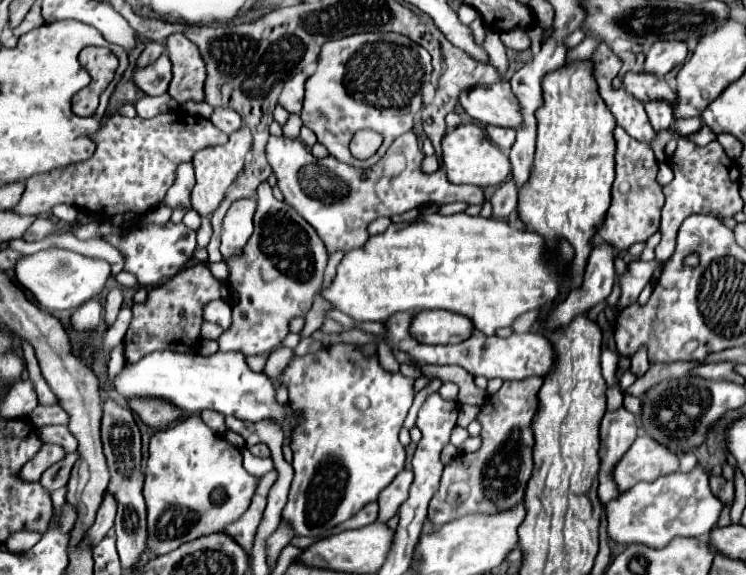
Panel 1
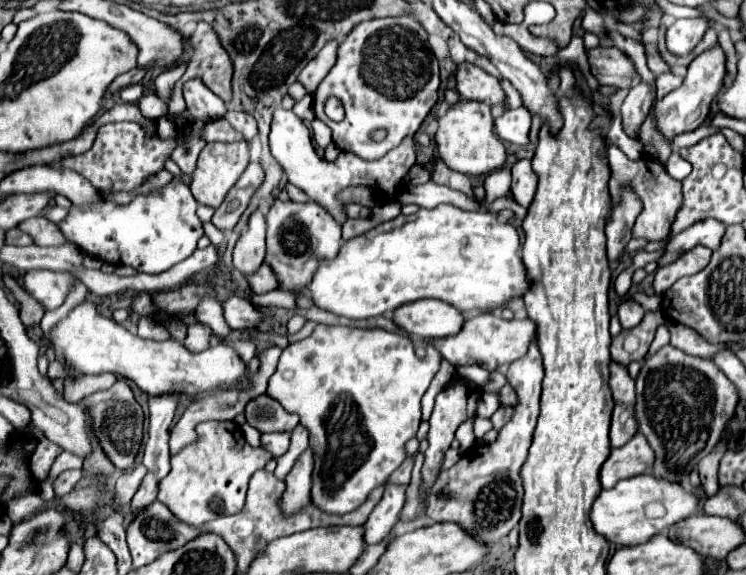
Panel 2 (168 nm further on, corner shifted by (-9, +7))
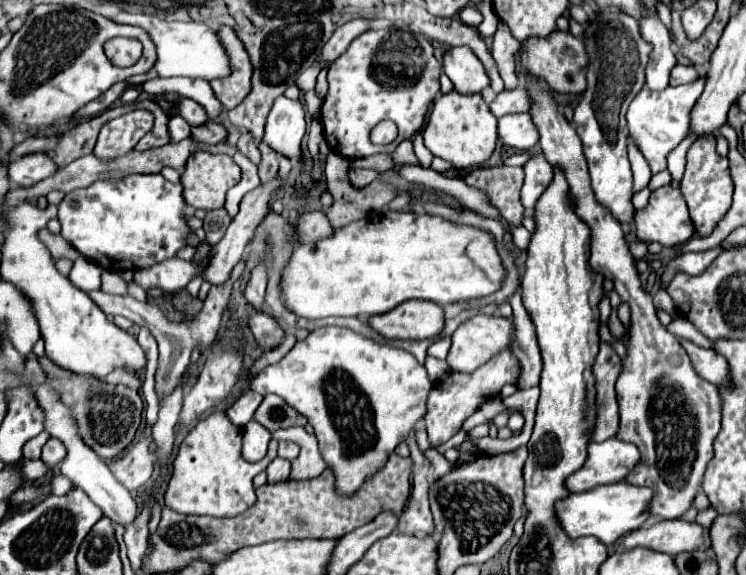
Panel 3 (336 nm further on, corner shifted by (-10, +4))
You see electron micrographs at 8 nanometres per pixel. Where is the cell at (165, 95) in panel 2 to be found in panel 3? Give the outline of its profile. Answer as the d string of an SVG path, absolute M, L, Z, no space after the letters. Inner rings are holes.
M177 97L175 99L175 105L179 109L179 115L189 123L189 125L203 125L207 121L207 115L205 115L205 109L195 103L195 101L189 101L187 97Z

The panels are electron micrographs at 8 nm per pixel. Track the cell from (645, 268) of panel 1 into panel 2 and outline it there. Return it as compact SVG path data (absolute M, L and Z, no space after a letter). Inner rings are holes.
M702 220L702 222L686 228L684 232L670 238L668 250L658 260L658 266L666 266L666 264L674 262L682 252L686 252L686 250L690 250L698 244L702 244L710 250L716 250L720 246L720 240L722 240L724 232L726 232L726 224L722 224L718 220Z

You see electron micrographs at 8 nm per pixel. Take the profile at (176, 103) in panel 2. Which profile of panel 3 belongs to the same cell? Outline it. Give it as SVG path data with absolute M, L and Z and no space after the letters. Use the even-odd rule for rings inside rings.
M219 27L217 35L231 59L231 75L227 79L213 79L211 87L221 105L229 111L237 107L251 91L251 61L231 27Z

